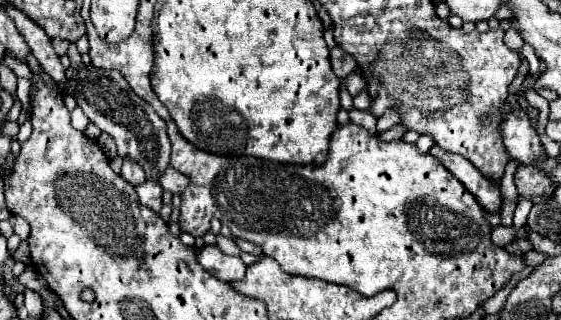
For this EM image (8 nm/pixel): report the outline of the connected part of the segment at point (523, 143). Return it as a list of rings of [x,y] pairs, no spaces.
[[[523,109],[509,111],[501,121],[501,137],[503,147],[509,153],[511,159],[517,159],[519,163],[535,163],[541,155],[545,155],[539,137]]]

